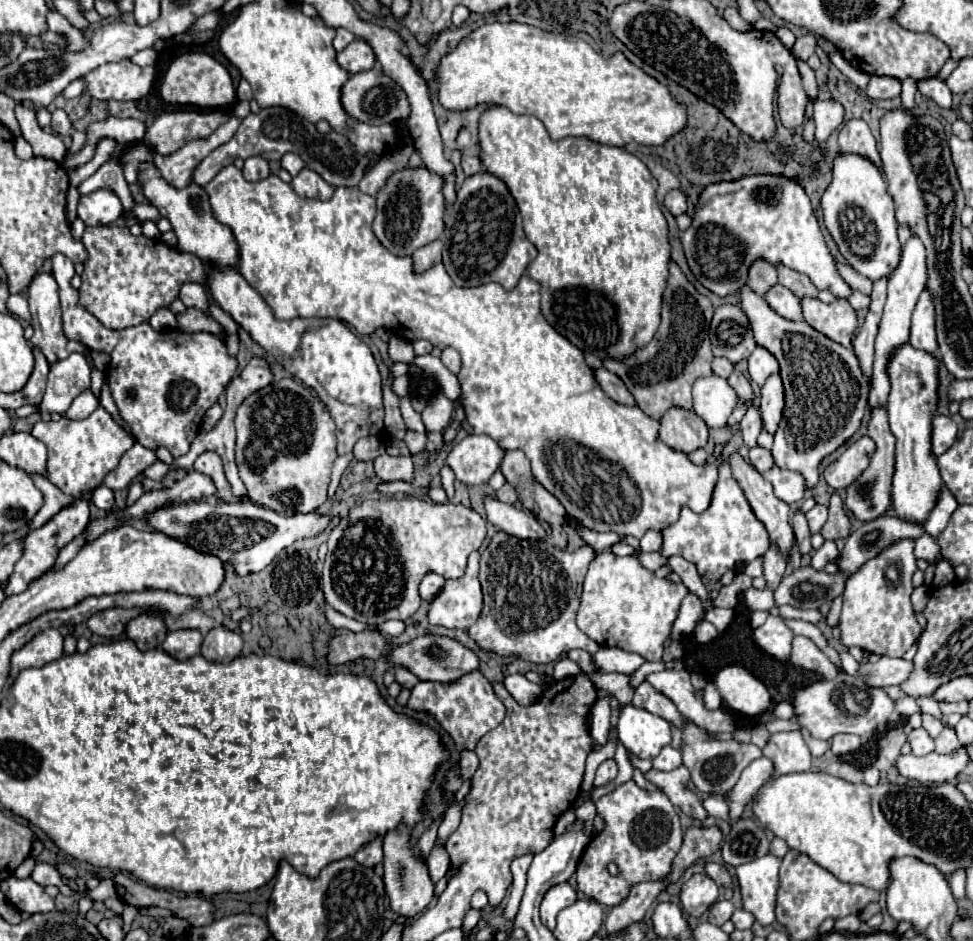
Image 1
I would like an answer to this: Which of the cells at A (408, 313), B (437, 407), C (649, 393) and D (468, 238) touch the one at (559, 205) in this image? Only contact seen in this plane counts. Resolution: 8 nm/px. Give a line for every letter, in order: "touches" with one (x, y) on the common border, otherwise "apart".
A: touches (547, 319)
B: apart
C: touches (657, 328)
D: touches (519, 213)

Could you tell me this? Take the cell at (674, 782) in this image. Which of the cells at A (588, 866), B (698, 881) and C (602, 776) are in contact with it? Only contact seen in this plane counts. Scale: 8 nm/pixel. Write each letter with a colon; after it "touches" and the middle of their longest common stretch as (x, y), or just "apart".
A: touches (669, 800)
B: apart
C: apart

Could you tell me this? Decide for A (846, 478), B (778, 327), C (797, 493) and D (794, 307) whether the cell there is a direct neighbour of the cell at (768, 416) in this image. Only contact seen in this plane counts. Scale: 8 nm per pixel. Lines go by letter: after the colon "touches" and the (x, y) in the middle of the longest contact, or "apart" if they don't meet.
A: apart
B: touches (784, 402)
C: apart
D: apart

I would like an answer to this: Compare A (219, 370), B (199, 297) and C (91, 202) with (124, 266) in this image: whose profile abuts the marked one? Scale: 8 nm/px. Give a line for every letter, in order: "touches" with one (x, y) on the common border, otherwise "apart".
A: touches (99, 319)
B: touches (189, 281)
C: touches (101, 225)

